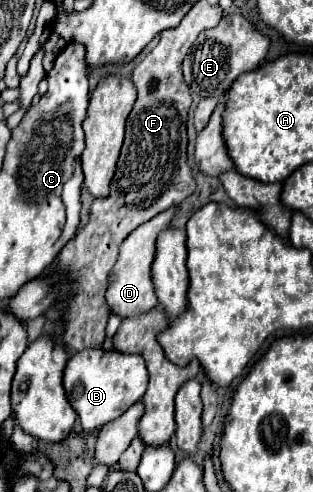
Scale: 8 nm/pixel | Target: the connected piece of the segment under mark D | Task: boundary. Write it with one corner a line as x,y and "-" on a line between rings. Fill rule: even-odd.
175,208
151,218
151,222
145,222
139,228
135,228
121,244
121,254
117,258
115,268
111,270
109,288
107,288
107,306
111,308
111,314
117,314
125,320
125,318
145,314
157,306
153,282
151,282
151,264
155,258
155,240
159,236
159,232
163,232
165,228
171,226
173,216
175,216

